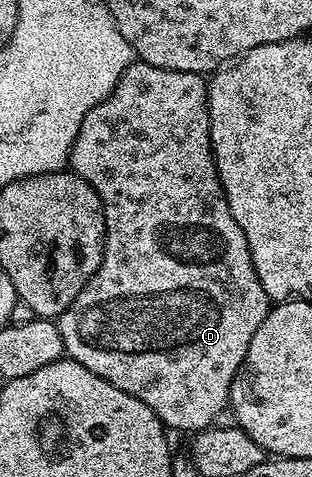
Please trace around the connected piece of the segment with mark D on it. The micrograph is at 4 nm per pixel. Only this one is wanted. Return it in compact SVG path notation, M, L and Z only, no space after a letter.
M138 61L127 67L114 90L103 101L96 103L92 111L88 111L88 115L84 115L84 123L80 123L80 131L76 135L76 143L70 152L68 165L93 187L96 195L100 195L106 224L104 255L96 275L92 275L92 279L82 288L80 295L76 295L74 302L56 319L69 360L88 367L88 371L100 375L108 383L120 387L120 391L152 407L152 411L162 420L167 430L183 429L187 435L211 428L216 415L227 409L230 404L232 379L240 363L244 363L244 355L248 355L248 343L252 343L252 335L256 335L260 323L264 323L272 308L271 299L256 275L256 267L248 251L248 239L244 239L240 223L232 219L232 211L226 202L226 192L218 178L214 152L210 146L207 92L208 81L201 73L168 71L164 67L152 67L147 61Z

